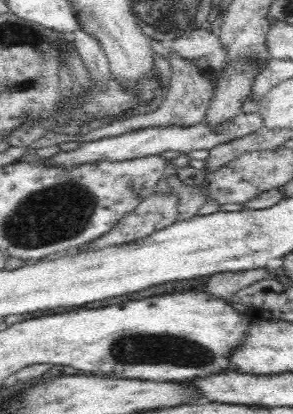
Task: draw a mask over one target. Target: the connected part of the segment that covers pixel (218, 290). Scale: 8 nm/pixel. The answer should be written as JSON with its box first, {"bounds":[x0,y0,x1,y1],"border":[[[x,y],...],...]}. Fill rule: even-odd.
{"bounds":[205,266,274,300],"border":[[[261,266],[261,268],[251,268],[251,270],[239,270],[239,272],[215,273],[208,277],[205,290],[229,300],[237,290],[241,290],[257,280],[269,278],[270,273],[271,276],[274,276],[273,271],[266,266]]]}

